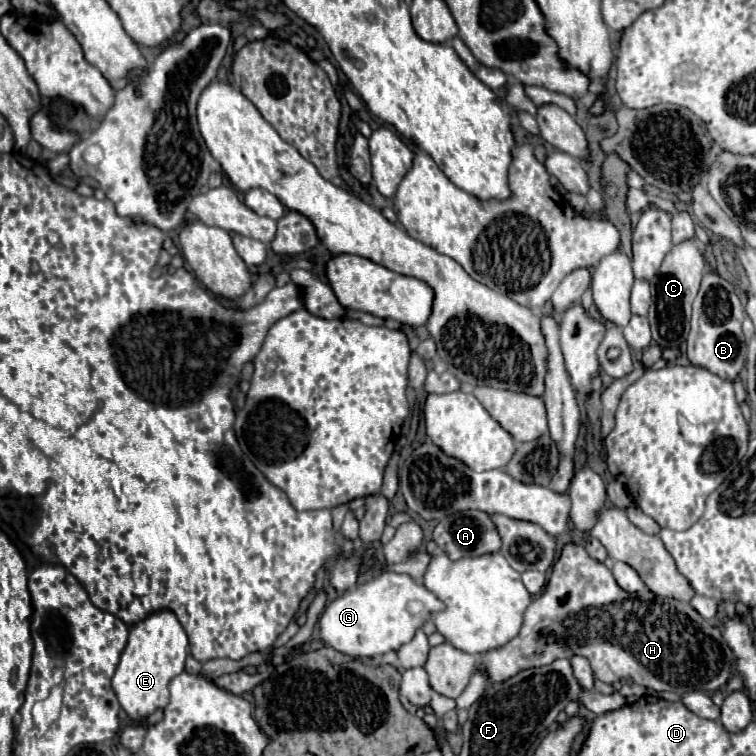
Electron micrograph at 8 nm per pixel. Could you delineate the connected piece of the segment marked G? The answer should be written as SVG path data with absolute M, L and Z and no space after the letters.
M383 571L327 605L319 621L321 639L325 645L351 657L381 657L387 651L397 651L403 643L409 643L415 631L437 611L443 611L443 601L427 591L427 587L405 573Z

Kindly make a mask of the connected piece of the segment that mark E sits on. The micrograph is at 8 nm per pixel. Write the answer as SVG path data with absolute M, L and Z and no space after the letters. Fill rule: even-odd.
M171 611L151 613L147 619L133 625L129 643L121 653L119 667L113 675L113 691L119 699L119 705L133 721L143 721L155 709L161 709L169 703L169 681L183 671L185 657L187 635Z

